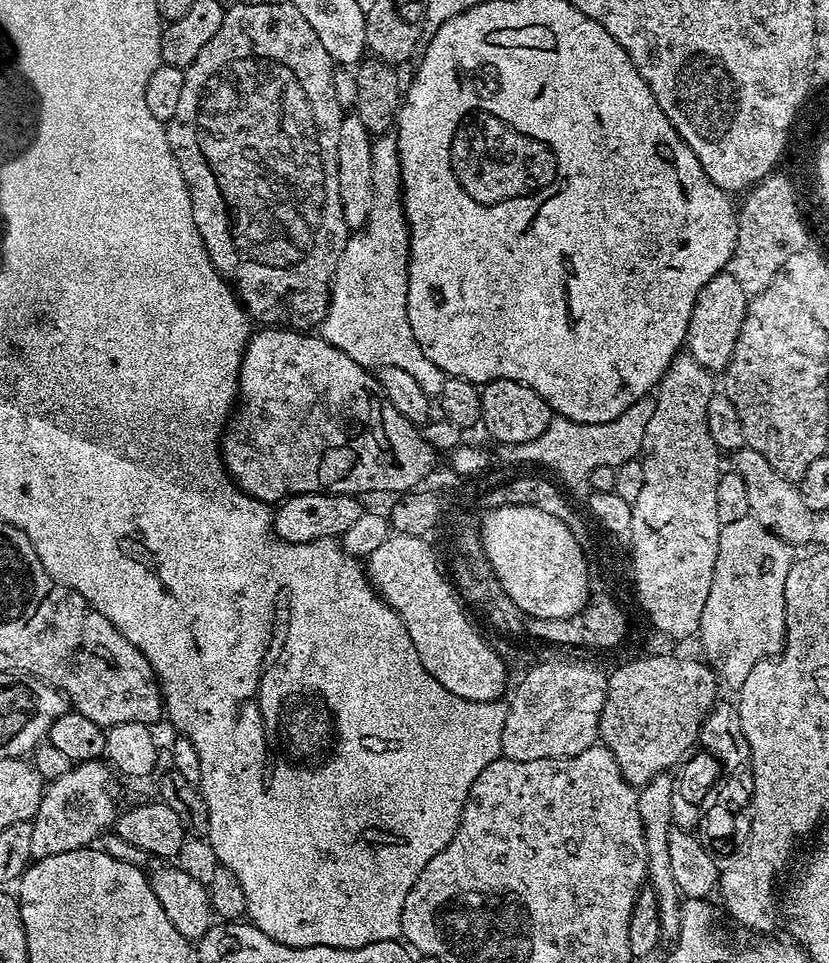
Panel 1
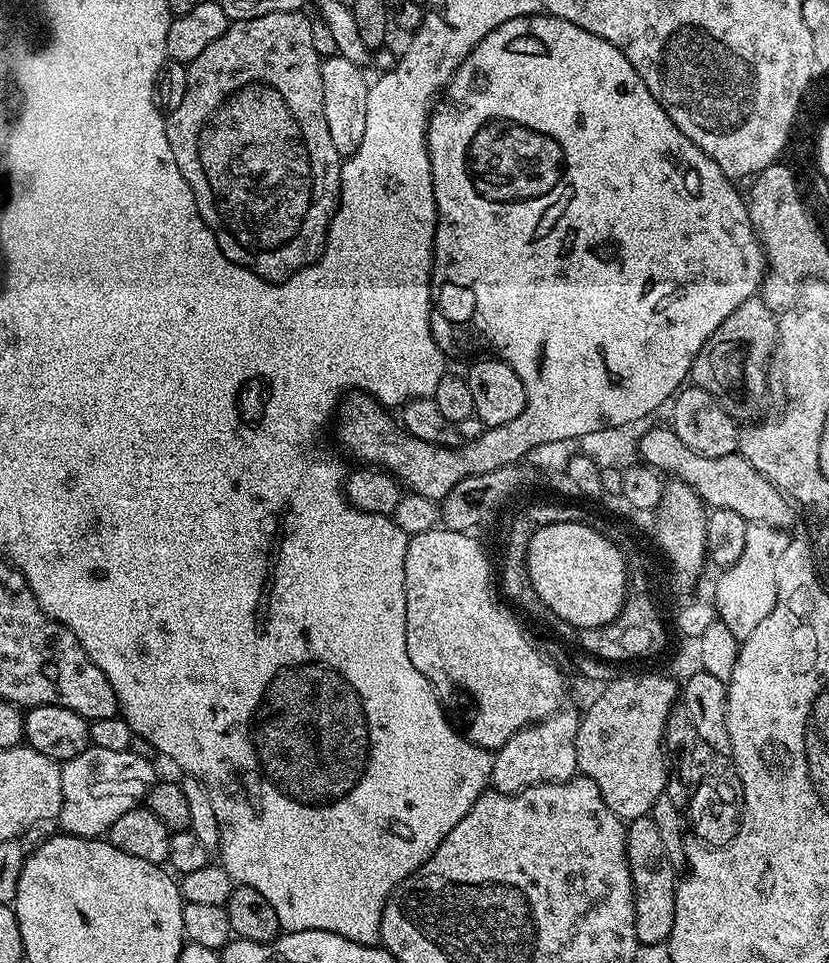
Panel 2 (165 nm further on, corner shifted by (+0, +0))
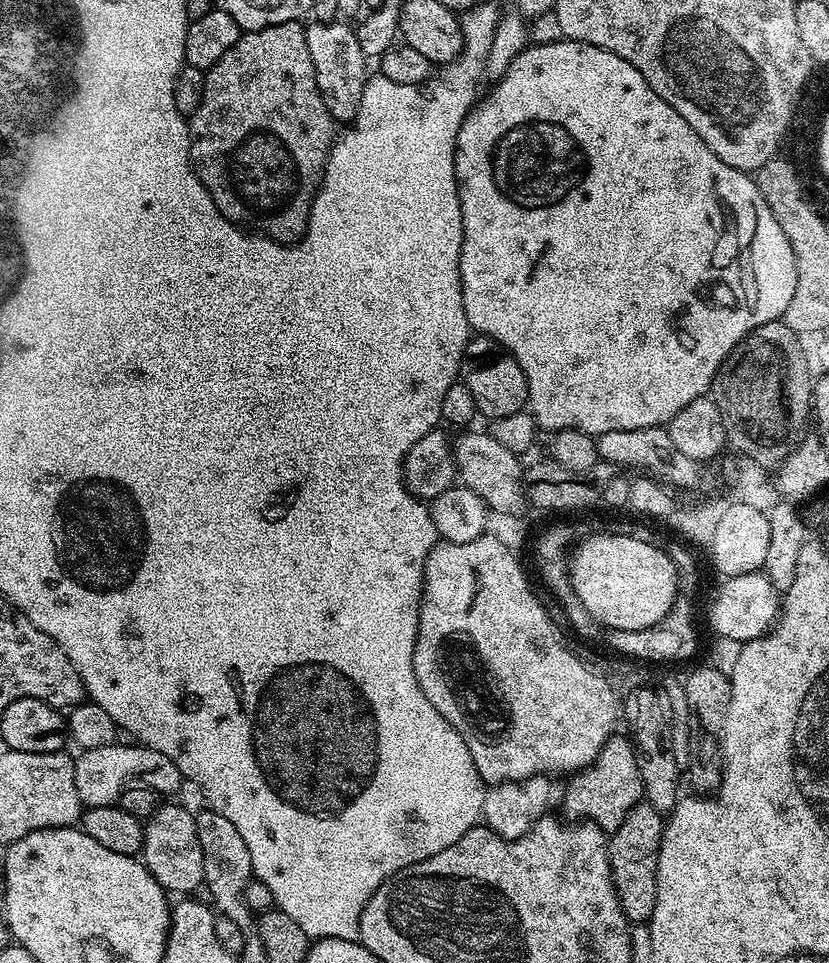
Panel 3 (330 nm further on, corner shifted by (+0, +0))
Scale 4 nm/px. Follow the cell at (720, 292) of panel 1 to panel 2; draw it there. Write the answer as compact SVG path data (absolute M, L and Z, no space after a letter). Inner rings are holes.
M759 295L751 296L746 302L742 302L742 306L738 306L738 310L734 310L734 314L730 314L730 318L726 318L726 322L722 322L722 326L718 326L714 334L707 339L705 346L702 346L702 350L695 356L689 372L691 383L716 398L738 422L755 421L765 411L764 403L767 405L770 400L768 365L772 349L776 347L777 331L777 313L772 312L770 306L766 306L766 302Z

